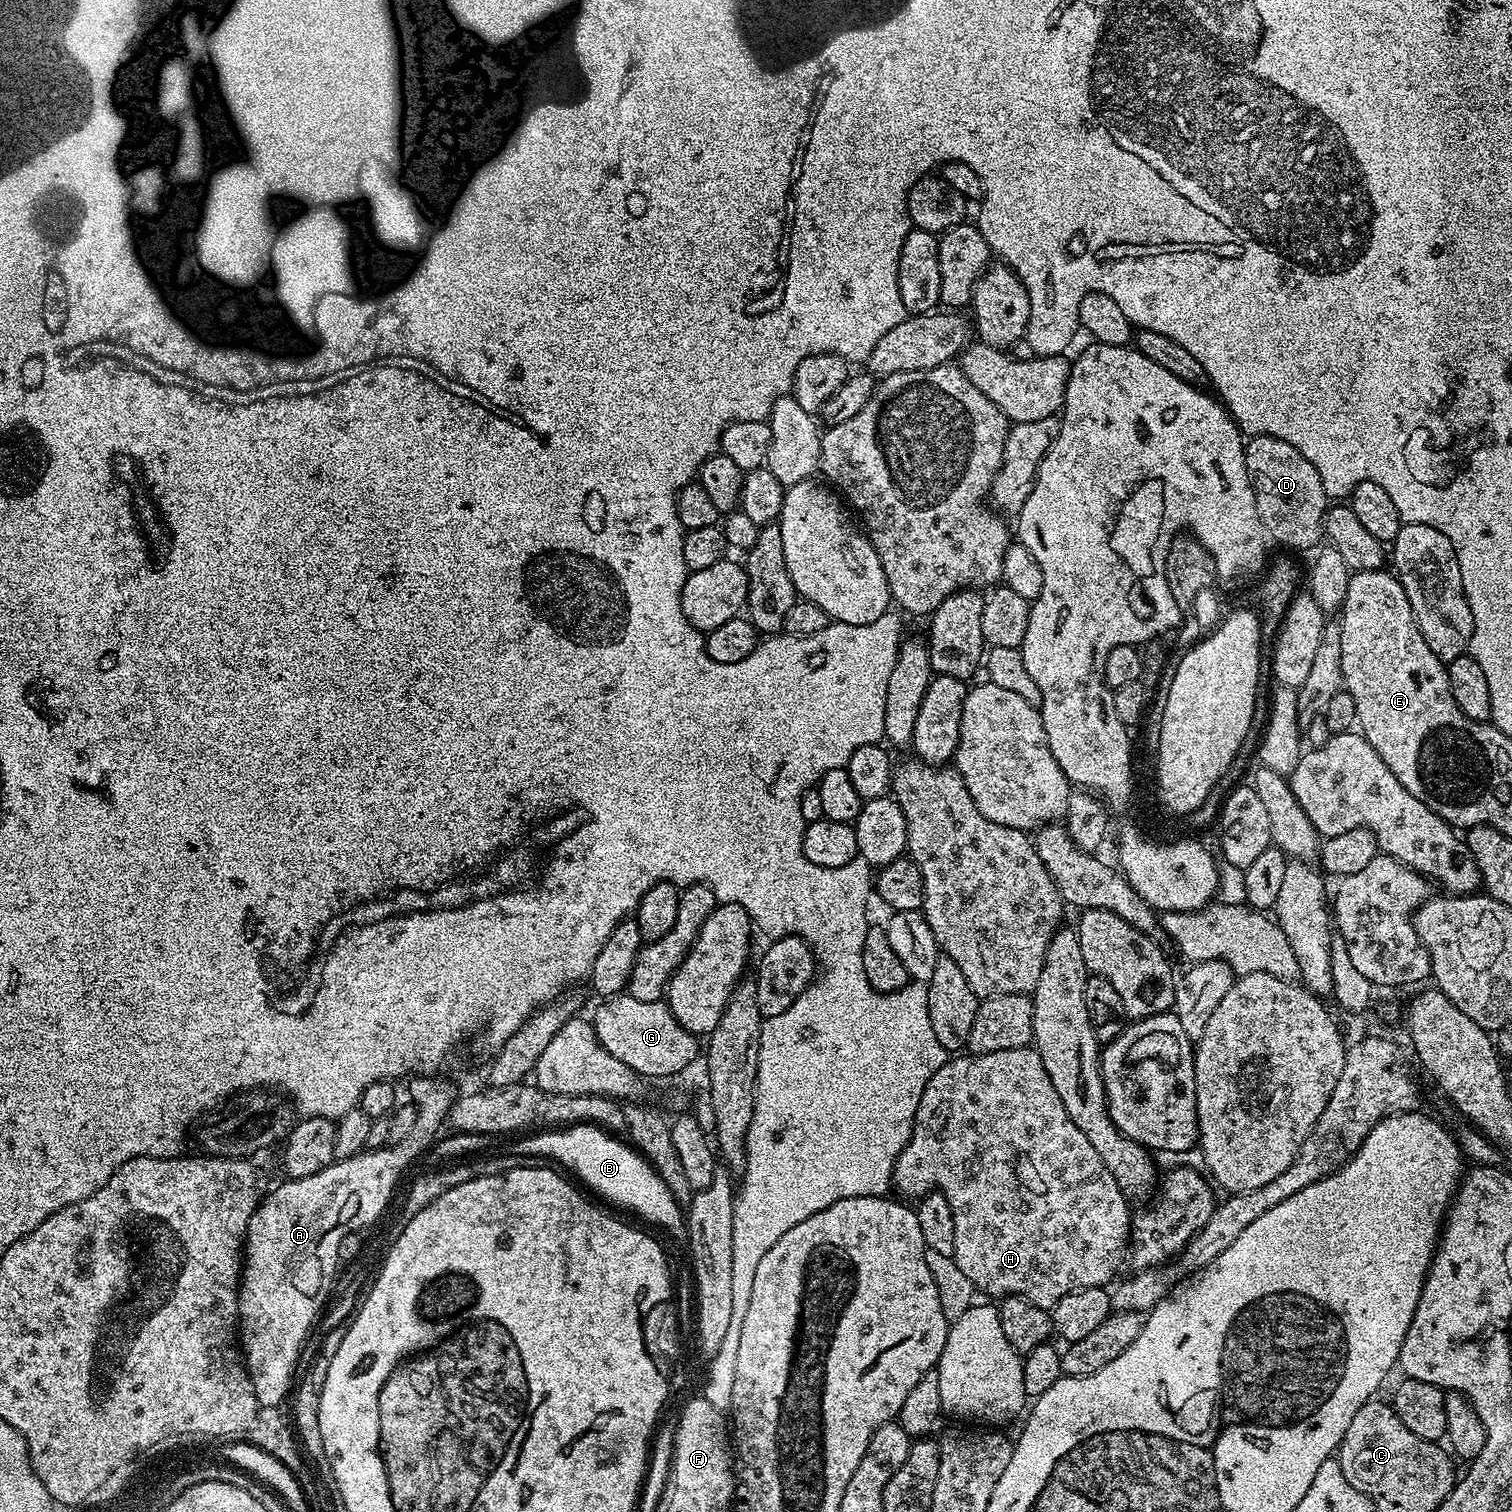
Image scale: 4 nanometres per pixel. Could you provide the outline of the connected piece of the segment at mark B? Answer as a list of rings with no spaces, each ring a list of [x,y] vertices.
[[[580,1124],[566,1129],[544,1131],[548,1132],[515,1139],[518,1141],[510,1144],[508,1150],[521,1158],[544,1156],[555,1159],[608,1201],[666,1230],[676,1240],[687,1239],[687,1217],[683,1205],[677,1202],[666,1182],[652,1168],[652,1164],[631,1145],[616,1140],[617,1137],[596,1125]]]

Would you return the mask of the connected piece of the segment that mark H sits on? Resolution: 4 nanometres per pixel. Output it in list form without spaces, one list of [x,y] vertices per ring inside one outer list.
[[[1032,1046],[994,1050],[994,1054],[981,1056],[956,1054],[944,1063],[942,1070],[938,1070],[934,1078],[926,1082],[926,1090],[922,1090],[922,1098],[914,1114],[912,1133],[902,1154],[898,1154],[892,1171],[892,1188],[900,1191],[901,1197],[923,1198],[935,1191],[944,1195],[954,1214],[954,1257],[958,1267],[966,1274],[977,1293],[985,1292],[988,1296],[996,1296],[995,1298],[1021,1296],[1034,1302],[1034,1306],[1050,1310],[1059,1300],[1066,1298],[1066,1294],[1111,1285],[1117,1279],[1116,1271],[1119,1270],[1120,1263],[1126,1260],[1126,1253],[1130,1248],[1134,1215],[1133,1209],[1128,1209],[1130,1201],[1118,1186],[1114,1174],[1110,1174],[1102,1158],[1098,1158],[1098,1150],[1090,1146],[1086,1134],[1082,1134],[1082,1130],[1078,1130],[1078,1126],[1070,1122],[1070,1114],[1066,1114],[1066,1106],[1062,1106],[1062,1098],[1058,1098],[1058,1090],[1054,1090],[1054,1082],[1050,1082],[1050,1074],[1046,1074],[1046,1066],[1042,1066],[1042,1058]]]

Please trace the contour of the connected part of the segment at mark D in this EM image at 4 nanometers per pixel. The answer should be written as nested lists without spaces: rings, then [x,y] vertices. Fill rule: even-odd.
[[[1253,436],[1244,445],[1244,457],[1246,458],[1246,470],[1252,479],[1254,490],[1254,502],[1258,506],[1258,518],[1262,518],[1267,539],[1277,540],[1281,549],[1296,550],[1292,548],[1312,548],[1319,540],[1325,539],[1324,517],[1328,515],[1330,497],[1322,486],[1322,478],[1302,454],[1290,442],[1282,442],[1273,436]]]

